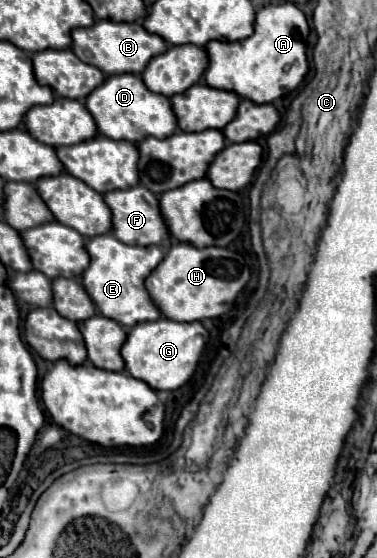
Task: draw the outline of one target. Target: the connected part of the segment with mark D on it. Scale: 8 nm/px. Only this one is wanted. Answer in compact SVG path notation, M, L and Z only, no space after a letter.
M137 74L107 76L107 80L87 96L85 108L95 118L99 134L103 134L111 140L137 142L137 140L143 140L145 136L165 138L177 130L177 120L173 116L169 98L149 92L143 84L141 76L137 76Z

